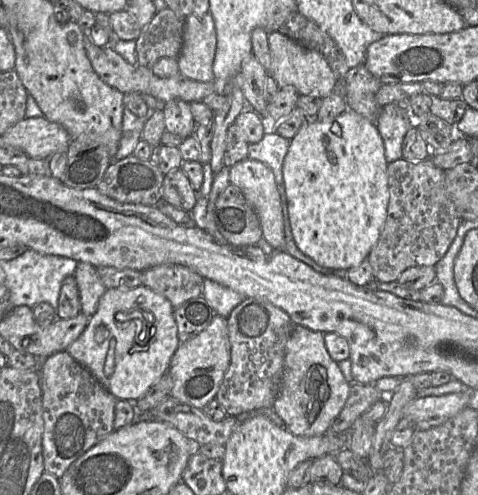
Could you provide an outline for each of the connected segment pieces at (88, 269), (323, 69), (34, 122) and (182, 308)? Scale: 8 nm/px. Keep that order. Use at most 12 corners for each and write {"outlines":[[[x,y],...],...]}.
{"outlines":[[[79,261],[73,275],[81,312],[91,317],[106,288],[96,267]],[[268,33],[279,88],[325,98],[340,82],[319,52]],[[44,116],[21,119],[2,138],[46,160],[72,140]],[[203,295],[174,308],[180,343],[205,329],[214,311]]]}

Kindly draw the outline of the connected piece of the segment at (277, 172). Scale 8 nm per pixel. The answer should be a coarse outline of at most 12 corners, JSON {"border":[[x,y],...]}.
{"border":[[268,128],[248,146],[249,159],[271,169],[278,186],[289,139]]}

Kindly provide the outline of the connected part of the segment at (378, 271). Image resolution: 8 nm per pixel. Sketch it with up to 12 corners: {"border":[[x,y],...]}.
{"border":[[388,164],[374,280],[436,266],[460,222],[445,171]]}

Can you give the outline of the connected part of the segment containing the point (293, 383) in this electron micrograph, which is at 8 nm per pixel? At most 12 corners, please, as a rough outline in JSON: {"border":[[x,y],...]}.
{"border":[[295,325],[272,405],[297,436],[325,434],[349,383],[323,333]]}

